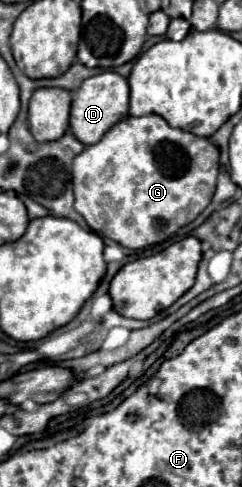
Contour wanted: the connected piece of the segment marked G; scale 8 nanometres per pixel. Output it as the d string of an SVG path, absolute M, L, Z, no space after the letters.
M148 114L148 116L140 116L140 118L134 118L134 116L128 116L124 118L122 122L118 122L116 126L112 126L100 142L92 144L92 146L86 146L84 152L80 152L74 162L72 162L72 186L74 186L74 208L78 214L84 216L86 224L98 232L100 236L106 236L106 238L112 238L114 242L126 246L126 248L146 248L146 246L152 246L152 244L158 244L162 240L166 240L168 236L172 236L176 230L180 230L182 226L190 224L192 220L196 220L196 216L210 204L212 200L212 194L216 190L216 178L218 178L218 148L208 140L208 138L200 138L192 132L186 132L186 130L180 130L180 128L170 128L168 122L158 116L158 114Z

